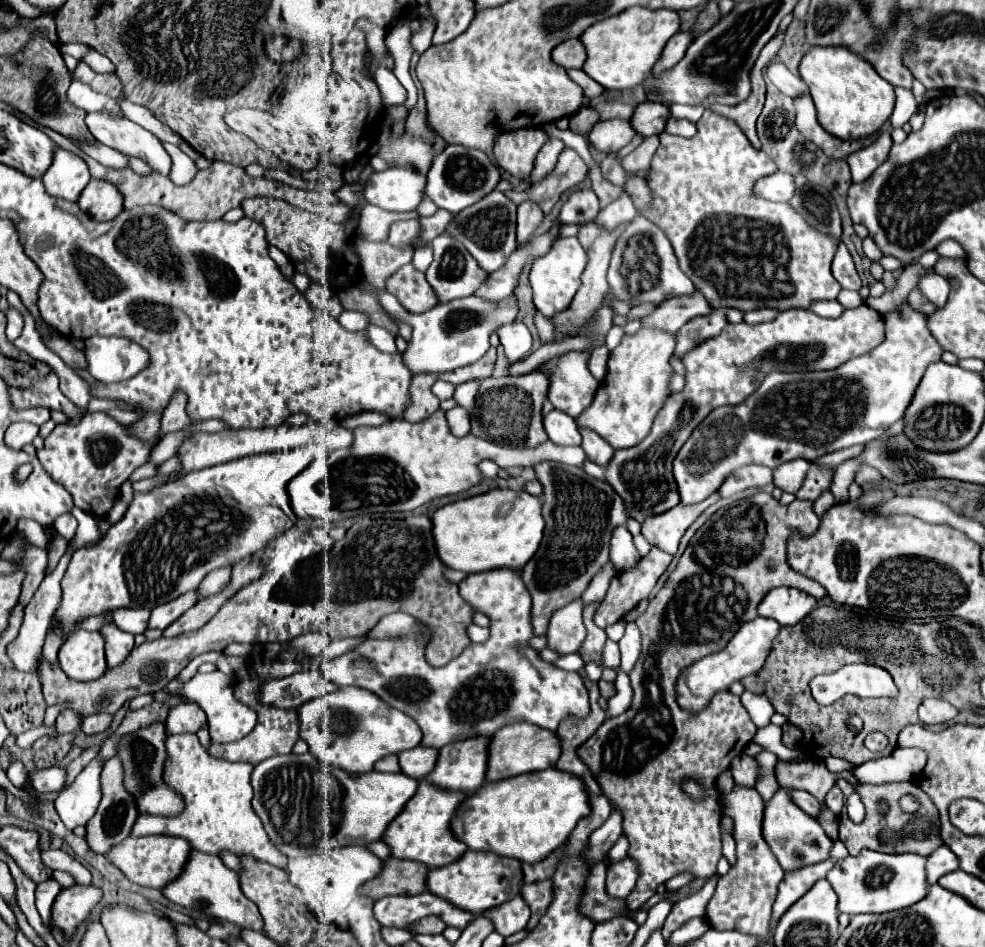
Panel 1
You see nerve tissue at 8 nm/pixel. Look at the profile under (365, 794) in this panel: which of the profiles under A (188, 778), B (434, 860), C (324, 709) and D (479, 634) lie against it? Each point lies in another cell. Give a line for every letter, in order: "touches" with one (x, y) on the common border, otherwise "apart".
A: touches (260, 819)
B: touches (400, 811)
C: touches (337, 766)
D: apart

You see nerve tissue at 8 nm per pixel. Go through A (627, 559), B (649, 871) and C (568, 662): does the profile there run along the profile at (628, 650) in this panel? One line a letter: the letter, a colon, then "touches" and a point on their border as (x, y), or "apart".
A: apart
B: touches (640, 645)
C: apart

